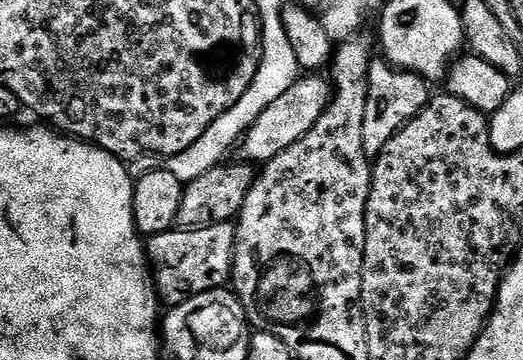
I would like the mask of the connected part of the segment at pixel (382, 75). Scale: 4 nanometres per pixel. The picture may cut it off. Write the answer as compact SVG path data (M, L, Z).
M374 62L368 71L368 119L362 122L362 144L369 158L379 156L380 151L406 126L430 99L429 85L417 72L405 72L387 62Z

